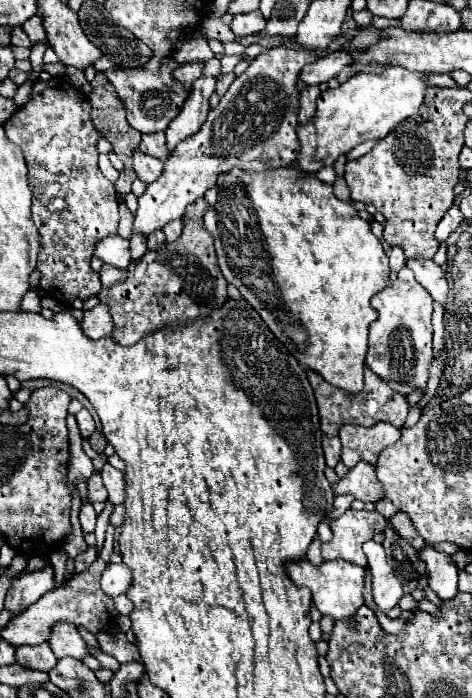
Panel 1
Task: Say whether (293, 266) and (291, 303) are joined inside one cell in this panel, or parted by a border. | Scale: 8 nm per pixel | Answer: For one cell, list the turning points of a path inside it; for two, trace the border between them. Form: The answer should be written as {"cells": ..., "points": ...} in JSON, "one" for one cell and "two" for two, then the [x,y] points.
{"cells":"one","points":[[297,291],[288,302]]}

